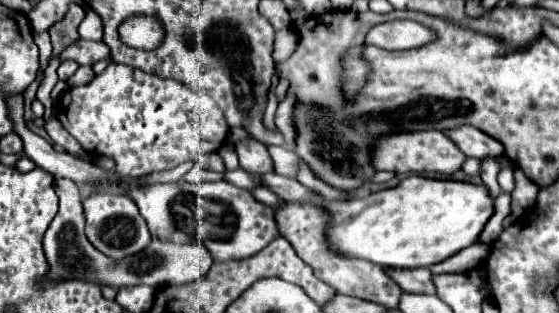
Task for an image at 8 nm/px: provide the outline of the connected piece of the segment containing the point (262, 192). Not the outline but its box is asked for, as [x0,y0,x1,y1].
[250,187,283,210]

